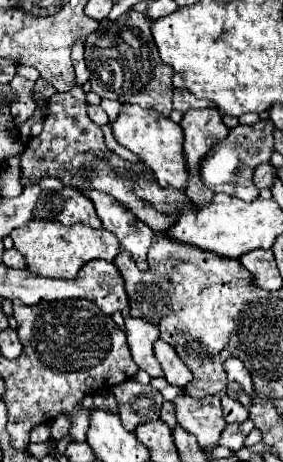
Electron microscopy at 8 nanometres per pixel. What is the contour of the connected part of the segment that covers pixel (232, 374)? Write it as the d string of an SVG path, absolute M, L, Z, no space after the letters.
M226 359L226 363L224 363L224 369L226 369L226 373L228 373L228 381L236 381L236 383L240 383L242 385L242 389L250 395L250 393L254 393L254 387L252 387L252 377L250 377L250 373L248 373L248 369L242 365L242 361L238 361L238 359Z

